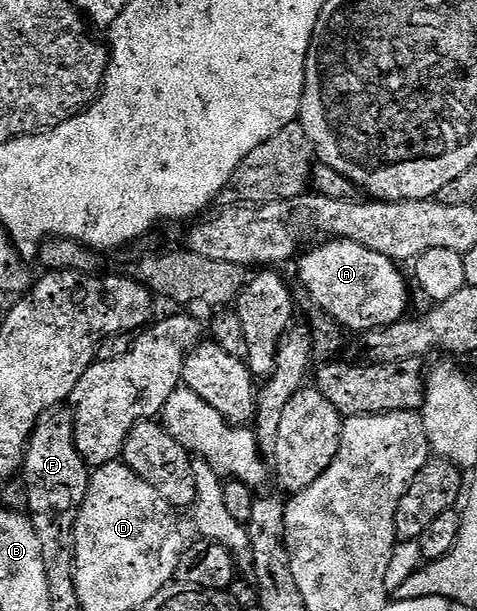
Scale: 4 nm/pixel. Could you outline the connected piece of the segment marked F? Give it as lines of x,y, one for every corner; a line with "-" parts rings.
64,408
48,409
29,436
29,444
25,446
25,464
23,466
23,488
27,498
27,513
33,522
35,531
39,535
43,546
43,567
50,579
57,577
72,578
73,575
73,547
71,538
77,516
81,510
83,499
87,495
87,487
91,476
90,466
79,455
73,438
73,415

